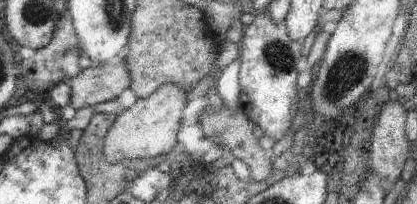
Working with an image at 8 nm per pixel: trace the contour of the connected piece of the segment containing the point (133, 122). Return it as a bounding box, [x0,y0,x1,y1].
[104,84,187,164]

